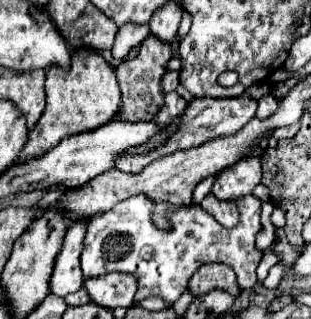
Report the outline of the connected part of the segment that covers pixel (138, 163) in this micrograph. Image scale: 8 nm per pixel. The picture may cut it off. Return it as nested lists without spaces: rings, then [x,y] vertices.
[[[239,95],[239,97],[225,97],[225,99],[213,99],[213,97],[195,97],[183,117],[181,117],[181,123],[177,127],[177,131],[171,135],[171,139],[167,139],[167,143],[155,151],[151,151],[149,155],[121,155],[121,159],[117,159],[117,167],[119,171],[125,171],[125,173],[133,173],[137,175],[139,171],[143,171],[145,165],[149,165],[153,159],[161,157],[161,155],[167,155],[167,153],[173,153],[177,149],[189,149],[189,147],[197,147],[213,137],[221,137],[221,135],[229,135],[229,133],[235,133],[237,129],[241,129],[249,119],[255,117],[255,109],[257,109],[257,101],[251,99],[249,95]]]

